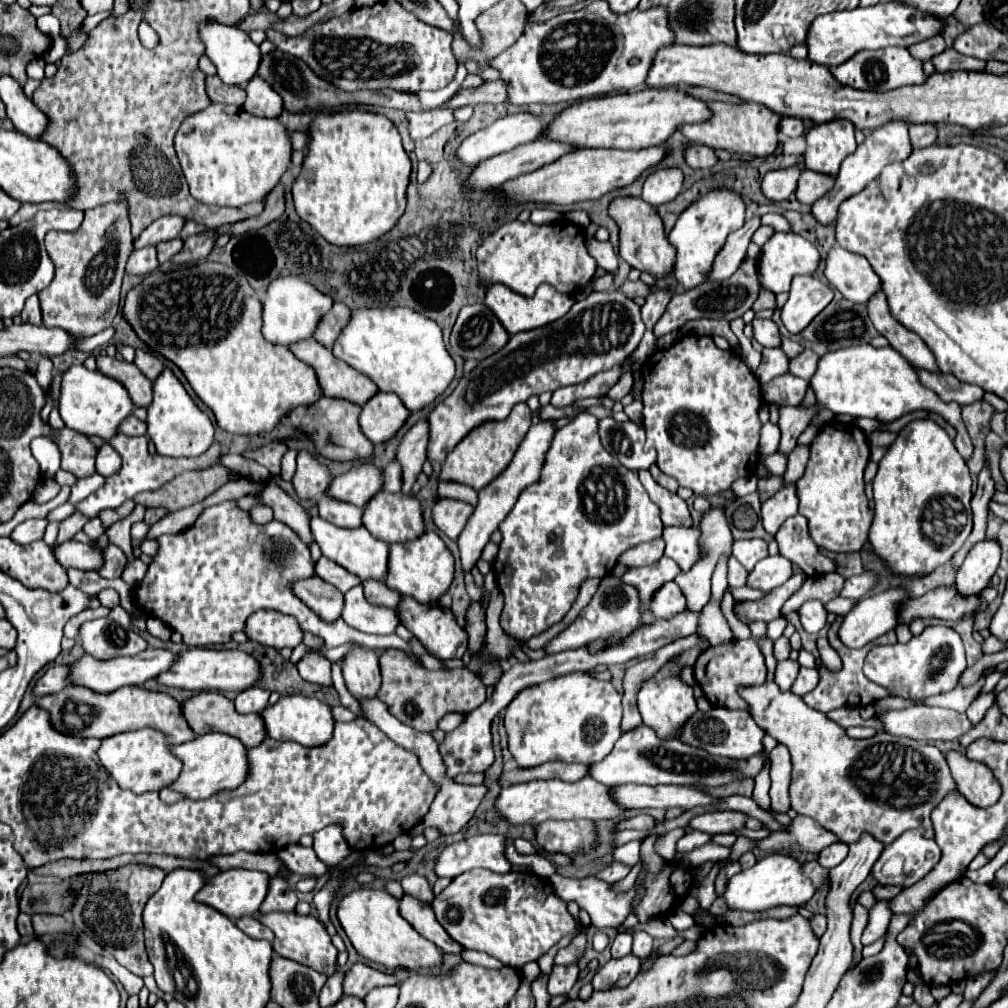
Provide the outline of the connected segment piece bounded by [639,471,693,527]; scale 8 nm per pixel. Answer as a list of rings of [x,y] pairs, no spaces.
[[[639,471],[639,479],[641,479],[645,491],[649,493],[649,497],[661,509],[661,521],[663,521],[665,527],[671,527],[671,525],[691,527],[693,525],[689,507],[677,493],[671,493],[667,489],[663,489],[661,485],[657,485],[649,471]]]

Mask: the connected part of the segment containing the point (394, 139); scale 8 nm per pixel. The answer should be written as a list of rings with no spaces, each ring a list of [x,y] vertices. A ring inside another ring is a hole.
[[[343,107],[337,113],[317,113],[309,131],[309,153],[293,185],[295,209],[327,243],[337,247],[361,247],[383,237],[397,225],[407,207],[409,175],[411,161],[401,145],[399,131],[387,117],[355,107]]]

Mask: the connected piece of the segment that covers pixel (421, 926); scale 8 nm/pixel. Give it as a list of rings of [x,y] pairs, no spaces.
[[[403,893],[399,899],[399,913],[407,923],[421,933],[425,939],[435,943],[445,953],[461,953],[463,947],[459,947],[441,927],[441,923],[435,919],[435,913],[431,909],[431,903],[419,903],[417,897]]]

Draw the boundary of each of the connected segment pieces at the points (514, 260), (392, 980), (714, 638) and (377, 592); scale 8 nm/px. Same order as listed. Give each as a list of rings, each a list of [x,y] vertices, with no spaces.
[[[509,221],[493,231],[477,251],[479,283],[491,287],[501,283],[511,291],[533,297],[541,283],[553,285],[559,293],[577,293],[597,271],[595,259],[587,253],[583,231],[577,225],[535,225],[531,221]]]
[[[355,963],[345,975],[343,991],[345,991],[345,995],[355,995],[355,997],[363,999],[369,991],[373,991],[375,987],[381,987],[381,985],[399,985],[399,981],[395,975],[377,971],[363,963]]]
[[[719,605],[715,607],[703,607],[703,611],[699,613],[699,625],[697,625],[697,635],[706,637],[711,646],[721,645],[733,641],[733,631],[723,615],[723,611],[719,609]]]
[[[365,579],[363,587],[369,603],[389,607],[397,612],[397,605],[401,601],[401,595],[397,591],[391,591],[383,581],[377,581],[377,579]]]

